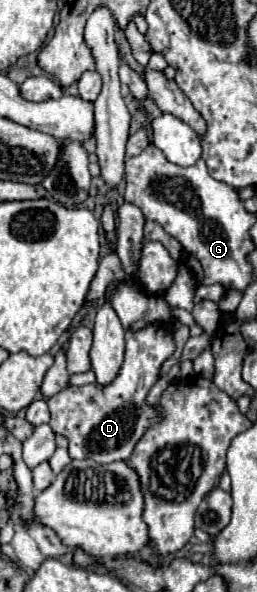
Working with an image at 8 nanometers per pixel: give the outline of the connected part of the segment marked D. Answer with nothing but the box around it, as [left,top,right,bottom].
[48,324,176,462]

